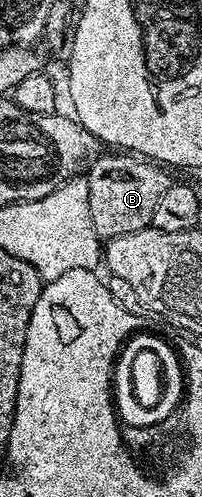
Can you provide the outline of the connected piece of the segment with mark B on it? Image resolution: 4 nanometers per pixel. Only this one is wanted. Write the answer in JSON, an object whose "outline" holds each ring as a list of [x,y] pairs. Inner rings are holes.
{"outline":[[[106,151],[94,160],[85,174],[88,183],[88,211],[92,211],[92,227],[103,242],[111,241],[120,235],[151,228],[150,220],[156,211],[156,202],[160,199],[160,195],[164,195],[164,191],[168,191],[172,183],[172,177],[165,172],[169,173],[159,164],[126,151]]]}

